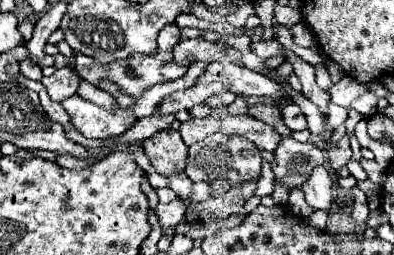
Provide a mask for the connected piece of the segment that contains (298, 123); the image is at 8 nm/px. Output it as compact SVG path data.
M296 103L286 105L282 109L282 121L284 121L284 125L290 131L302 131L302 129L306 129L306 117L300 113L300 109L298 109Z

